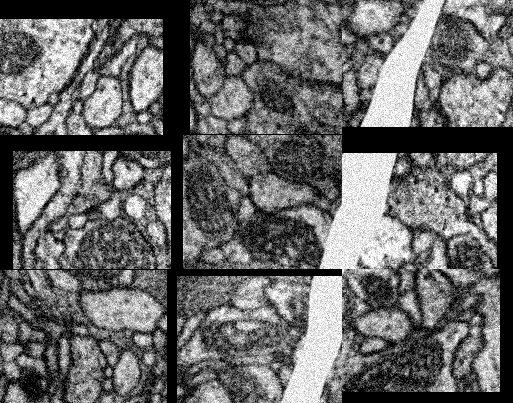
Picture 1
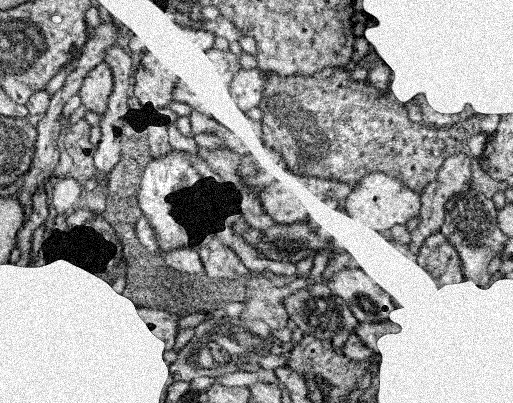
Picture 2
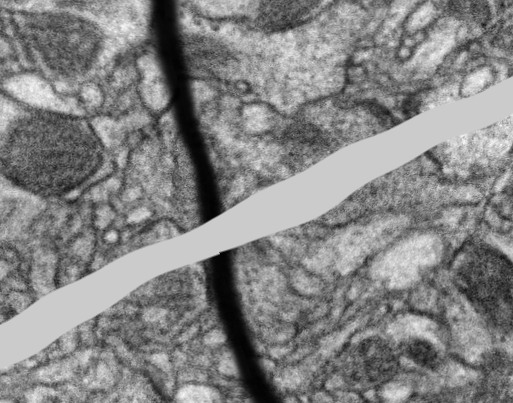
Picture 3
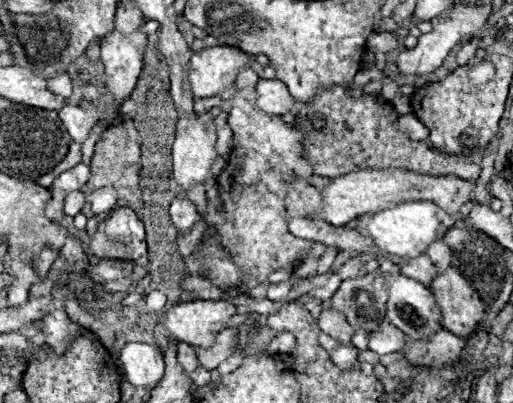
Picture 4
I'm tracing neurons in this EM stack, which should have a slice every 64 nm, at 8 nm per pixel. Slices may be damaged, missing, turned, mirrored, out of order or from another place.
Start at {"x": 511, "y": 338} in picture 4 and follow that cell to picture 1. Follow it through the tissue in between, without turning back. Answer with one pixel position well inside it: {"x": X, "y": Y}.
{"x": 468, "y": 349}

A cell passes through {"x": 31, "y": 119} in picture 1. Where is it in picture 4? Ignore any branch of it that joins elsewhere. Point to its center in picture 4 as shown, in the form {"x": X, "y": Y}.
{"x": 61, "y": 85}

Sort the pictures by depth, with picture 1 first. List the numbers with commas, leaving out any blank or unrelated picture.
1, 2, 3, 4

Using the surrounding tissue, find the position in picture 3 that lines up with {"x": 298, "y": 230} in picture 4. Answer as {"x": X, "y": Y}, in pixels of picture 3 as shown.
{"x": 303, "y": 289}

